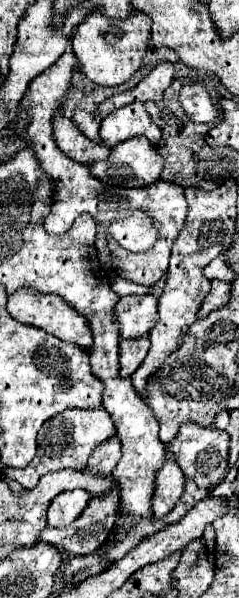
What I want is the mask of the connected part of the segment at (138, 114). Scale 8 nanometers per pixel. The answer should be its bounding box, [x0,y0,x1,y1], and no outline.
[101,102,161,148]

